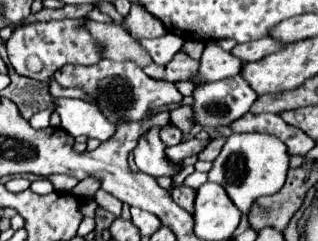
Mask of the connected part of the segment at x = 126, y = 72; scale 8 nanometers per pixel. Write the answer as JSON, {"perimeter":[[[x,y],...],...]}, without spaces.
{"perimeter":[[[100,60],[94,66],[74,66],[66,64],[56,70],[54,78],[62,88],[80,88],[84,94],[100,106],[100,112],[112,122],[144,122],[154,118],[158,106],[176,106],[182,102],[182,94],[176,90],[172,82],[156,80],[144,74],[144,70],[134,60],[114,62],[114,60]]]}

